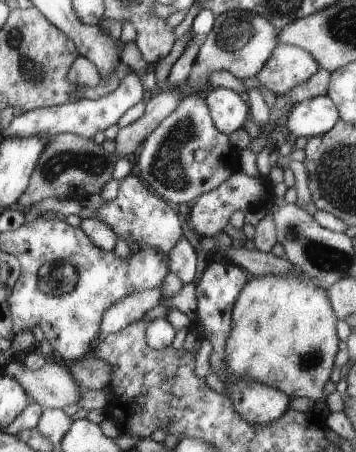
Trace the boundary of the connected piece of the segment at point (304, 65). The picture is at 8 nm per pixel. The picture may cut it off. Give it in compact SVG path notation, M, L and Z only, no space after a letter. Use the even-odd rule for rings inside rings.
M279 43L256 78L274 95L286 95L288 90L306 82L318 69L312 54L294 45Z

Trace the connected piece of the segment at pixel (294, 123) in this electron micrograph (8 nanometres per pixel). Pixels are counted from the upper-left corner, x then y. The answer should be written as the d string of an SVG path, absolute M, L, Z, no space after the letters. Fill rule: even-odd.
M316 97L293 103L287 116L287 128L294 136L310 138L328 132L339 120L339 112L330 98Z

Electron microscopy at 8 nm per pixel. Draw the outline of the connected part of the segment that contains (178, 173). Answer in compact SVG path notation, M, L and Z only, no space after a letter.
M186 94L182 102L176 106L172 114L166 116L142 142L142 150L138 156L139 178L155 195L169 204L187 204L190 200L218 188L235 170L230 166L232 154L227 134L222 134L214 126L210 109L205 97L199 94Z

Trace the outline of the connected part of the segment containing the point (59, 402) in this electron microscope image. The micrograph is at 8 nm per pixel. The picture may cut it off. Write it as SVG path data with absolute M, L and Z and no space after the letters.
M48 359L42 368L30 370L22 360L14 360L5 367L4 374L16 378L28 396L45 409L62 409L80 402L84 389L66 372L64 364Z

